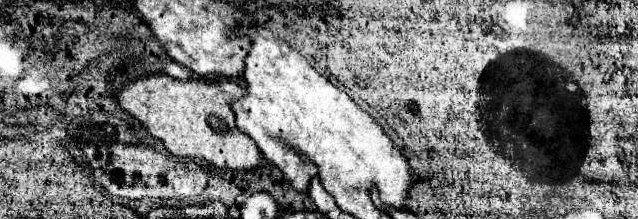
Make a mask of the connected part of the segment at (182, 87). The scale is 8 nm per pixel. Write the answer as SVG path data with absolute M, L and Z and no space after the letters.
M151 75L125 85L121 93L117 93L117 99L119 105L137 117L153 137L161 139L173 155L207 161L217 169L251 171L263 163L263 155L255 141L235 125L231 103L243 95L245 89L229 79L179 81L169 75Z

